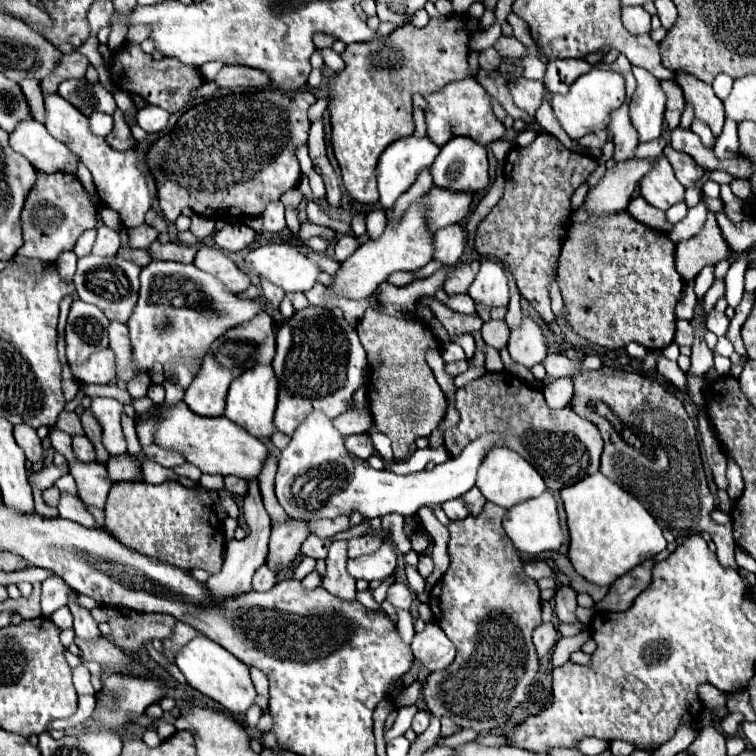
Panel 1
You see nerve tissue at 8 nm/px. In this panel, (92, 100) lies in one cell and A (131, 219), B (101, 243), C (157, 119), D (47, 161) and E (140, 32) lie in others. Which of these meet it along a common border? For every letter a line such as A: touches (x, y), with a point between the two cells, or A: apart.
A: touches (72, 104)
B: apart
C: apart
D: apart
E: apart

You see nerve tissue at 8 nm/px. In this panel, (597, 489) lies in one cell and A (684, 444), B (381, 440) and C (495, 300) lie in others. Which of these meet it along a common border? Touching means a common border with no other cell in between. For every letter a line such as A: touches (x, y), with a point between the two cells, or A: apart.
A: touches (634, 497)
B: apart
C: apart

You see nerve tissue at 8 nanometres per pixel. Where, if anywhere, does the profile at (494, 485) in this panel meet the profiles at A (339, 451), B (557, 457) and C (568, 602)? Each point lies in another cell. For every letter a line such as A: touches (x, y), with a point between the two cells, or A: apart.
A: touches (481, 462)
B: touches (525, 460)
C: apart

